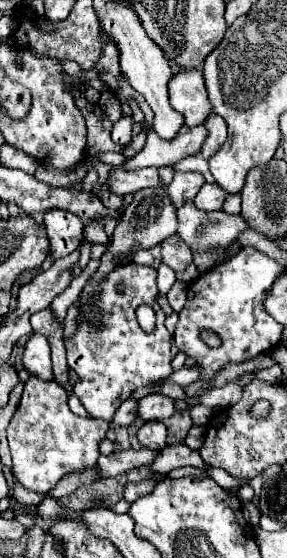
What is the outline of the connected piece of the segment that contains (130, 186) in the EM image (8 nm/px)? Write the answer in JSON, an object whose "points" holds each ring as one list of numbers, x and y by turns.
{"points":[[157,167,139,169,139,171,131,171,131,173,111,171,111,193,129,195,129,193,135,193,135,191,147,189,147,187,163,187]]}

